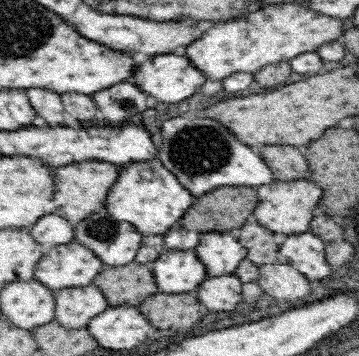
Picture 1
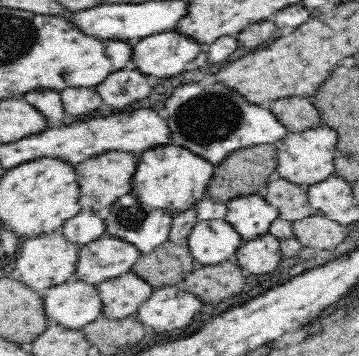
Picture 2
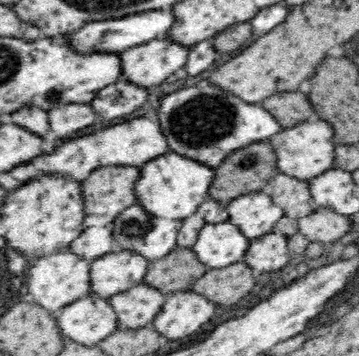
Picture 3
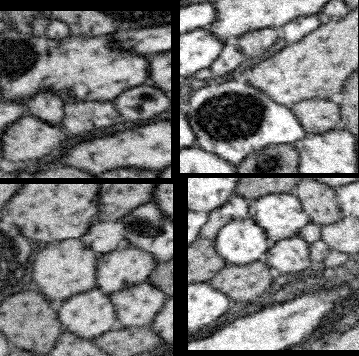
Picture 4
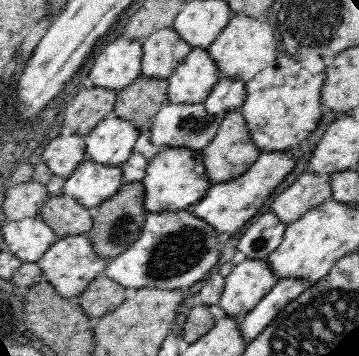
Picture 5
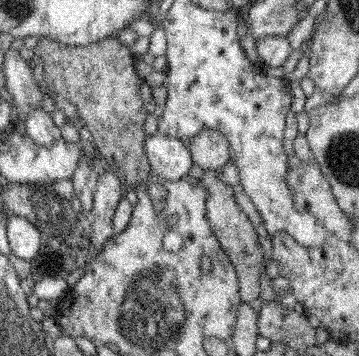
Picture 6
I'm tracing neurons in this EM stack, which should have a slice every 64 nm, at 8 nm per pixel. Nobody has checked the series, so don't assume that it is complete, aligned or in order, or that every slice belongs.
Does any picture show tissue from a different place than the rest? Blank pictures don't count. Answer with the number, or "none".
6

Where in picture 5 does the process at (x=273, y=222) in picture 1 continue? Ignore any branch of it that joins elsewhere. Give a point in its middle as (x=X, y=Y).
(x=69, y=264)

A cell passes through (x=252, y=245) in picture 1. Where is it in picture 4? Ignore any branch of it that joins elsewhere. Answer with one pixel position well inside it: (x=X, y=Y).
(x=322, y=202)

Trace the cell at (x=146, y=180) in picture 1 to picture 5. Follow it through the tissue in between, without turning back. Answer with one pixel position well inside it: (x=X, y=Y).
(x=173, y=180)

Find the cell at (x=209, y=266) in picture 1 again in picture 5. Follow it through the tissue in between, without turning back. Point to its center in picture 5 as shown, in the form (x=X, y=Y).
(x=88, y=185)

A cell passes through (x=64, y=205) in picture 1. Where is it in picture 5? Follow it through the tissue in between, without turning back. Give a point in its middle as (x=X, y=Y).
(x=227, y=155)

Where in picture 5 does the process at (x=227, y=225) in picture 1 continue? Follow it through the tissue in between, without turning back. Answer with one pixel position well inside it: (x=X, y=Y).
(x=119, y=220)

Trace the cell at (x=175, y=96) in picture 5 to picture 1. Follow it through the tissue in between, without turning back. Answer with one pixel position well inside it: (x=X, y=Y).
(x=72, y=265)

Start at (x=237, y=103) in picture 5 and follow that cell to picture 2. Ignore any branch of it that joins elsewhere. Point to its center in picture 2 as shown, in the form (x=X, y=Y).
(x=89, y=226)

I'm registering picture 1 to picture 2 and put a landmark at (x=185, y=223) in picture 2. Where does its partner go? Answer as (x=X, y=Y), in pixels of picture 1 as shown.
(x=159, y=246)

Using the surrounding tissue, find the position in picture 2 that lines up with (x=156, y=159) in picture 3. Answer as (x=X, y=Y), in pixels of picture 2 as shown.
(x=163, y=147)

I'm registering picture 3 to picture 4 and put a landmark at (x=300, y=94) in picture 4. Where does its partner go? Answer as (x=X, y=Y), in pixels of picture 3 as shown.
(x=274, y=85)

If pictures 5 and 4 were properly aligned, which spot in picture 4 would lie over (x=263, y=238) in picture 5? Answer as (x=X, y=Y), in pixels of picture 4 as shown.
(x=146, y=97)

